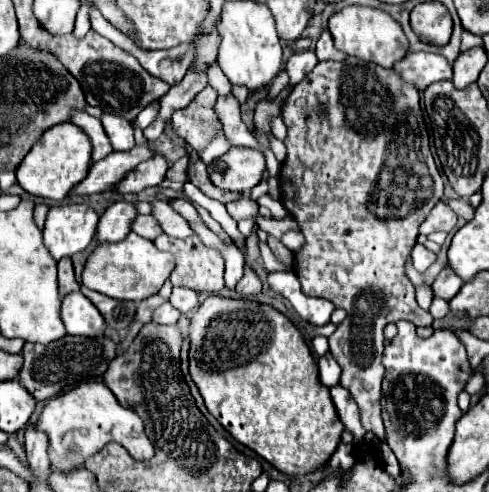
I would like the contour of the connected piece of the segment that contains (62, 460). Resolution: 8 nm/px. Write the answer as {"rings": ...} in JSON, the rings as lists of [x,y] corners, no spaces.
{"rings":[[[100,380],[82,382],[76,388],[50,398],[36,426],[50,438],[52,464],[62,468],[64,472],[80,468],[88,456],[96,454],[108,442],[120,442],[136,460],[150,460],[156,454],[152,442],[144,432],[142,418],[134,410],[122,408],[116,396]]]}

